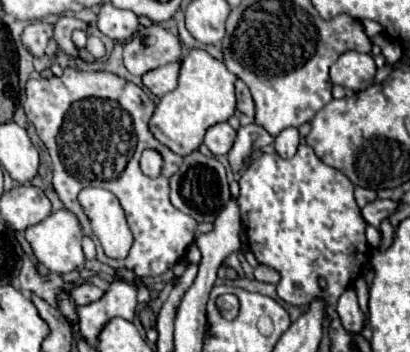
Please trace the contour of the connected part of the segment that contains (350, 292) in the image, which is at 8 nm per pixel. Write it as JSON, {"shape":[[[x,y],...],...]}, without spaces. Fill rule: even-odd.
{"shape":[[[350,286],[350,288],[346,288],[342,292],[342,296],[338,300],[336,312],[338,312],[340,320],[342,320],[342,326],[348,332],[356,334],[356,332],[362,330],[362,326],[364,326],[364,314],[358,308],[358,296],[356,296],[356,288],[354,286]]]}

